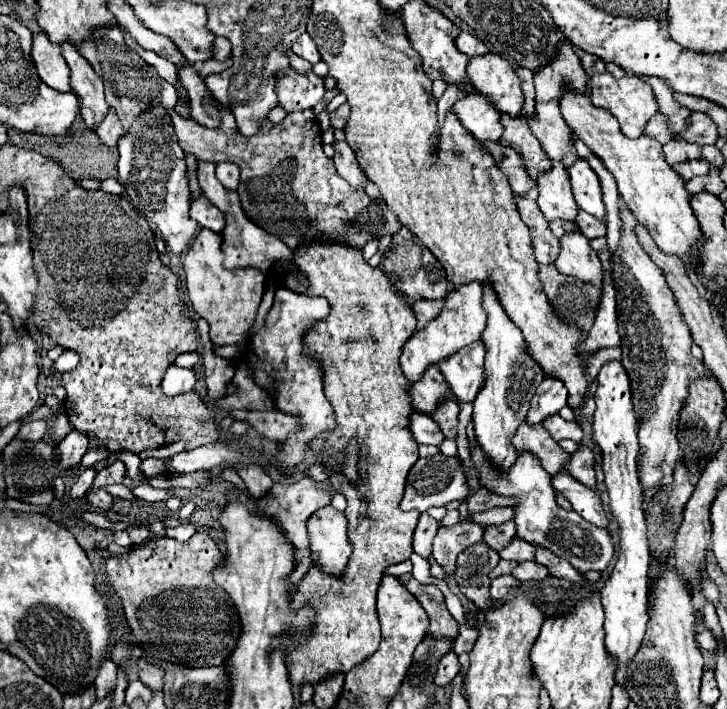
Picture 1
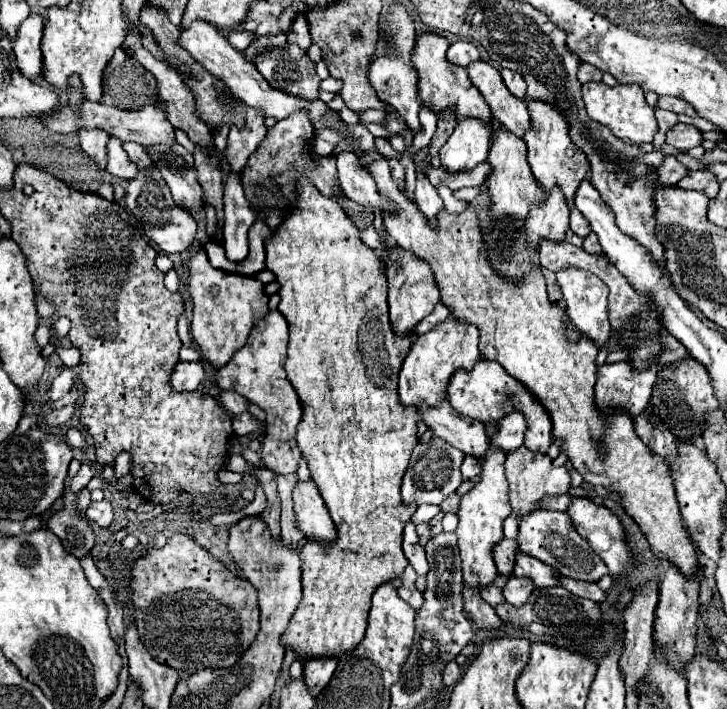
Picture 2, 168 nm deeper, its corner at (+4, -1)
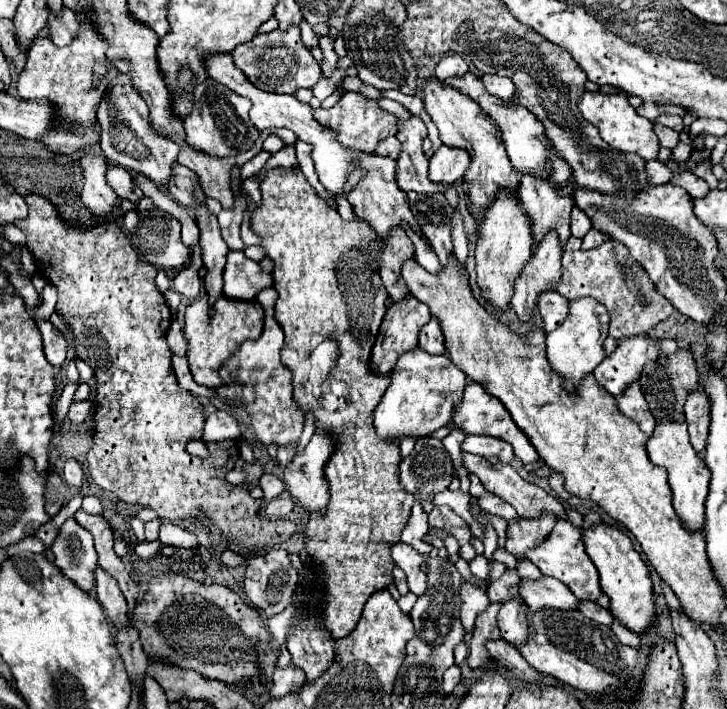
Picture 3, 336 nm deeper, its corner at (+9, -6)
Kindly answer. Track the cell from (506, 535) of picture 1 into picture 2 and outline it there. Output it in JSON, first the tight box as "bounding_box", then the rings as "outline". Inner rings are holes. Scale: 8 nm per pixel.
{"bounding_box":[494,538,516,576],"outline":[[[504,538],[504,540],[494,548],[494,562],[496,562],[498,574],[502,574],[502,576],[512,576],[514,560],[516,560],[516,542]]]}

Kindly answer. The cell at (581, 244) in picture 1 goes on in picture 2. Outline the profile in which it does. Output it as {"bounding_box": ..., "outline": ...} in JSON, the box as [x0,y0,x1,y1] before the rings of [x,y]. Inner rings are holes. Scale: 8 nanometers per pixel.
{"bounding_box":[556,270,612,346],"outline":[[[560,270],[556,278],[562,290],[562,298],[566,302],[566,316],[568,316],[566,340],[576,342],[582,336],[586,336],[594,344],[602,346],[612,332],[608,322],[608,286],[594,274],[586,274],[586,270]]]}

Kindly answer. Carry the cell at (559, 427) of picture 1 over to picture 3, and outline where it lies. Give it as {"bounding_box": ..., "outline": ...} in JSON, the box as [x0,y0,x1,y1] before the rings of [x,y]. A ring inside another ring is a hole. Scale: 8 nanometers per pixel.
{"bounding_box":[451,381,539,463],"outline":[[[469,381],[469,383],[467,383],[465,395],[463,395],[461,403],[455,407],[451,421],[455,423],[455,427],[459,427],[461,431],[465,431],[467,435],[469,435],[469,433],[473,433],[473,435],[493,435],[493,437],[499,437],[499,439],[511,443],[513,449],[515,449],[515,455],[517,455],[523,463],[535,463],[535,461],[539,459],[535,447],[529,443],[529,437],[513,423],[509,411],[505,409],[505,405],[503,405],[497,397],[489,395],[489,391],[485,391],[485,387],[479,385],[477,381]]]}

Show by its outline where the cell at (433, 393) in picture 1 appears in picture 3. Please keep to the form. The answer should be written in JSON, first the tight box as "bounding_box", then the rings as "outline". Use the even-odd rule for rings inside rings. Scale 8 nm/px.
{"bounding_box":[461,451,565,517],"outline":[[[465,451],[461,455],[463,455],[463,467],[467,467],[469,473],[475,473],[481,479],[481,483],[483,483],[483,487],[487,491],[491,491],[491,493],[499,495],[501,499],[505,499],[507,503],[511,503],[517,509],[519,515],[523,515],[523,517],[537,517],[541,511],[551,511],[557,517],[565,517],[565,509],[563,509],[563,505],[555,497],[551,497],[539,485],[525,481],[511,465],[505,465],[505,463],[489,463],[485,457],[473,455],[473,453],[465,453]]]}

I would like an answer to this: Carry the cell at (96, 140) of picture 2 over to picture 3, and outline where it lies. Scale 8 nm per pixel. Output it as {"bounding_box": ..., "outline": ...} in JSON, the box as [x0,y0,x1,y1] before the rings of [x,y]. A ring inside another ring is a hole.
{"bounding_box":[81,155,117,215],"outline":[[[85,155],[81,157],[81,169],[85,177],[85,187],[81,191],[83,205],[95,215],[109,215],[117,205],[117,195],[105,181],[105,155]]]}

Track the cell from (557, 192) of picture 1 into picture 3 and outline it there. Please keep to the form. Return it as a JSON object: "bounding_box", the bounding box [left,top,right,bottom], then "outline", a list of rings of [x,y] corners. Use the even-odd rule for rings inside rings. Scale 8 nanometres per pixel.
{"bounding_box":[511,231,563,321],"outline":[[[549,231],[533,249],[531,259],[515,281],[515,293],[511,299],[519,319],[531,321],[539,293],[555,289],[555,283],[561,277],[561,253],[563,249],[557,231]]]}

